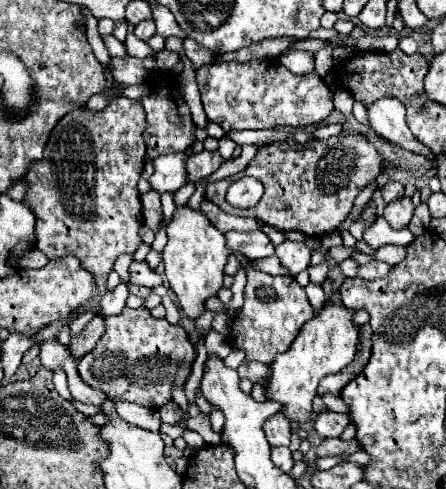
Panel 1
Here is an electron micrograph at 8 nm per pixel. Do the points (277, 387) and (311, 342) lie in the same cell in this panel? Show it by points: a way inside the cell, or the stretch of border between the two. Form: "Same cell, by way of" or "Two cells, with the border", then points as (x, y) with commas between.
Same cell, by way of (303, 372)

